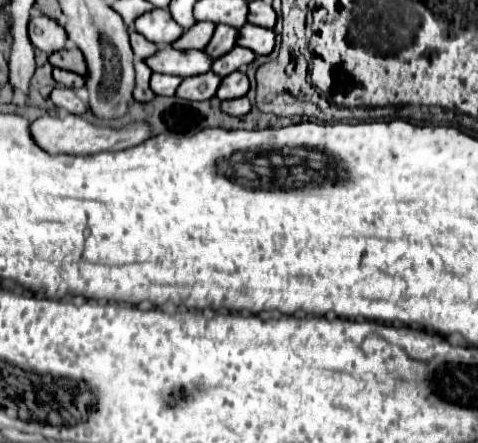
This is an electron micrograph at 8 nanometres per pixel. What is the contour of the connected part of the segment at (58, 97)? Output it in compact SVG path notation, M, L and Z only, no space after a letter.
M56 86L56 88L50 92L50 100L54 102L56 108L64 108L64 110L68 110L70 114L84 114L84 112L86 112L86 104L84 104L70 88Z

